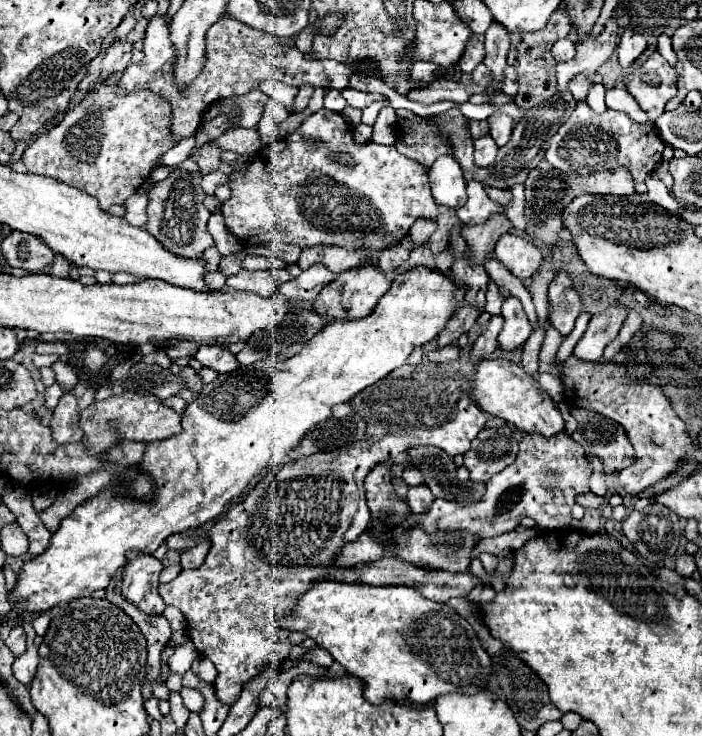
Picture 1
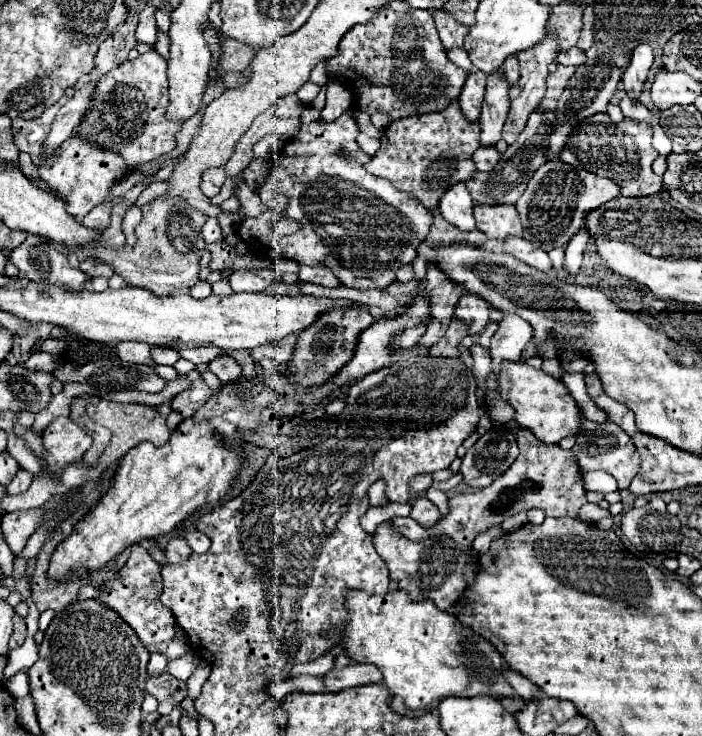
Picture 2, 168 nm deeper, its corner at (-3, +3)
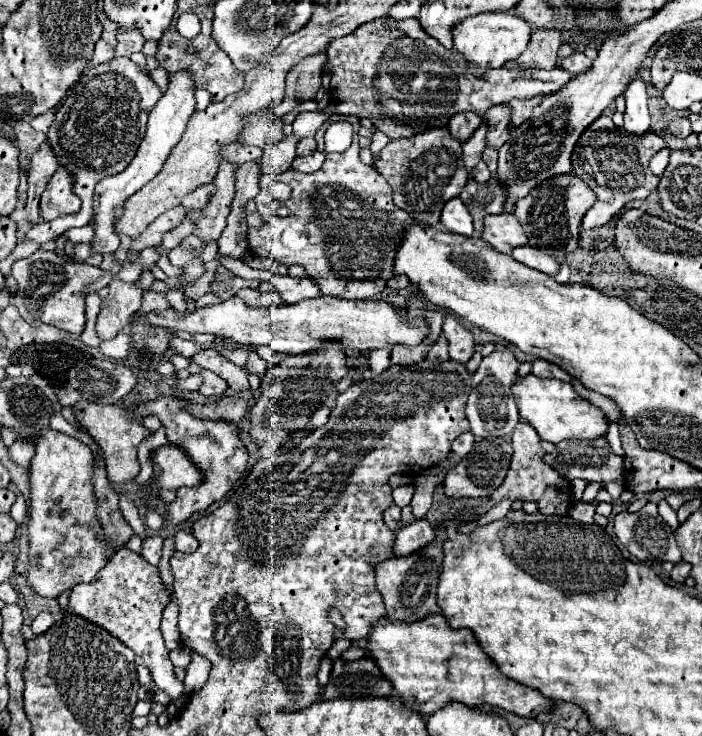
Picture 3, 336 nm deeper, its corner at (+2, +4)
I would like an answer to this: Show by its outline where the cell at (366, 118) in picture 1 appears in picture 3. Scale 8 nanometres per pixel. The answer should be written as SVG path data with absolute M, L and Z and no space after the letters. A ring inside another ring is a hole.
M374 129L374 131L372 131L372 145L370 145L372 155L378 157L378 153L388 145L388 141L390 141L390 139L388 139L384 133L380 133L378 129Z

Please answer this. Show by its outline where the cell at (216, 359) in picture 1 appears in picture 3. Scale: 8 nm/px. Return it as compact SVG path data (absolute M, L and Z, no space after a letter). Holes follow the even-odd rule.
M202 371L200 375L202 375L202 379L204 379L204 383L202 383L200 389L198 389L200 395L204 395L204 397L218 397L218 395L222 395L222 393L228 389L226 381L220 379L216 373L212 373L212 371Z

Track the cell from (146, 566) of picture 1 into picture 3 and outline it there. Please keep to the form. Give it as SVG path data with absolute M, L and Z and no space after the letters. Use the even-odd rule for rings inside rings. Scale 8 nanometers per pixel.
M120 547L116 555L98 571L92 583L82 583L72 589L66 613L80 615L98 627L104 627L110 635L126 643L136 655L136 665L146 665L150 669L152 681L176 701L184 697L184 685L174 677L168 651L164 647L164 637L160 633L162 611L170 603L170 593L164 587L158 567L144 561L138 553Z

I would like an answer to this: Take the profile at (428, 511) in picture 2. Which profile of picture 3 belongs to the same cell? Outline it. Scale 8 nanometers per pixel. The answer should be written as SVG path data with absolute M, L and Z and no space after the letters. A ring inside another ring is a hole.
M414 519L414 523L406 525L396 533L394 541L394 557L408 557L418 549L432 543L436 537L434 527L426 519Z

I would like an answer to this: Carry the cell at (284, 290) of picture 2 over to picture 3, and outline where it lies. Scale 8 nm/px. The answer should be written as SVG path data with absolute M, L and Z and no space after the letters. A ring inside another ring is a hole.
M240 289L236 293L236 297L240 297L244 303L248 303L250 307L266 307L266 305L278 305L280 303L280 295L278 291L270 291L270 293L260 293L258 289Z

